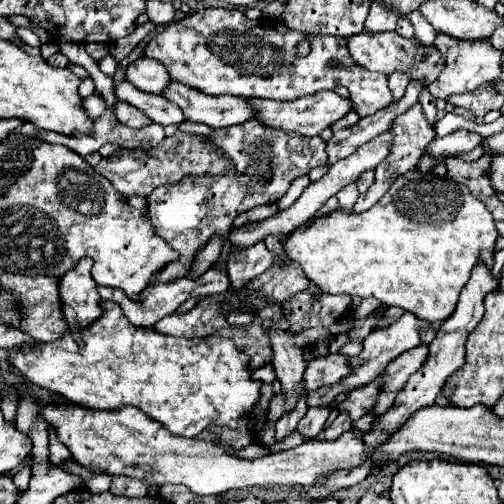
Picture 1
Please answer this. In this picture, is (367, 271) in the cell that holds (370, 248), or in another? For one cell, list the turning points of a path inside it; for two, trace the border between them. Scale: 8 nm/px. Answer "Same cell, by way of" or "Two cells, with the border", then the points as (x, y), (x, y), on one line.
Same cell, by way of (362, 260)

